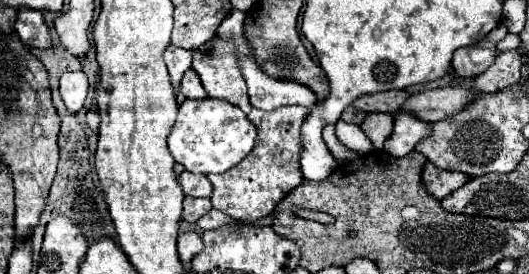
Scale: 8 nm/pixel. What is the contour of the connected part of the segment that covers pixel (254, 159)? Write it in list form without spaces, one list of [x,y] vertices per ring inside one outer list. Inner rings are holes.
[[[280,107],[274,111],[258,111],[252,109],[248,113],[250,123],[256,127],[256,145],[246,155],[242,163],[232,167],[230,171],[222,175],[208,175],[212,181],[212,207],[226,213],[228,217],[236,221],[258,221],[272,213],[276,205],[304,181],[304,175],[300,171],[300,155],[304,151],[302,147],[302,135],[300,127],[304,119],[310,115],[310,107]]]

